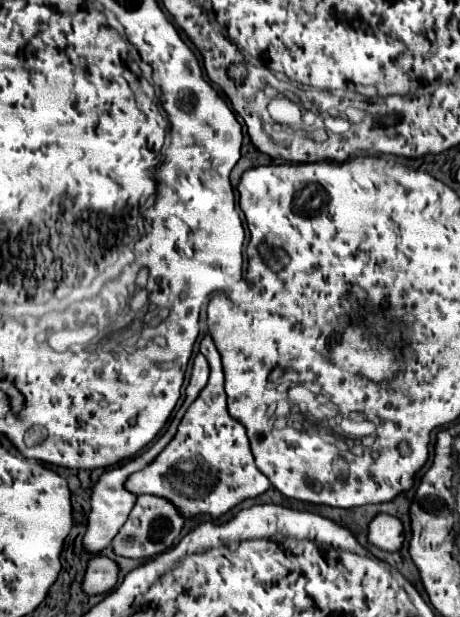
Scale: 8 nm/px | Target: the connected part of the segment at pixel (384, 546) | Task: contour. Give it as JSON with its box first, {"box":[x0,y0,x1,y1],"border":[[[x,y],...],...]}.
{"box":[368,513,404,553],"border":[[[380,513],[370,523],[368,539],[378,549],[388,551],[388,553],[396,553],[396,551],[400,551],[400,547],[404,543],[404,527],[396,517]]]}

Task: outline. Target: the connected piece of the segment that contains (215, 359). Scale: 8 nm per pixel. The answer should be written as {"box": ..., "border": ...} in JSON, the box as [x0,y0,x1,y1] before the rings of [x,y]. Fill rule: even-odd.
{"box":[124,335,270,519],"border":[[[210,335],[202,339],[200,353],[210,365],[208,385],[188,407],[172,443],[168,443],[168,447],[164,447],[164,451],[148,463],[148,467],[144,467],[144,471],[130,475],[124,487],[128,487],[132,495],[160,495],[162,499],[168,499],[184,517],[210,515],[212,519],[218,519],[244,499],[262,495],[270,487],[270,481],[254,465],[244,425],[232,419],[226,411],[222,361]]]}

